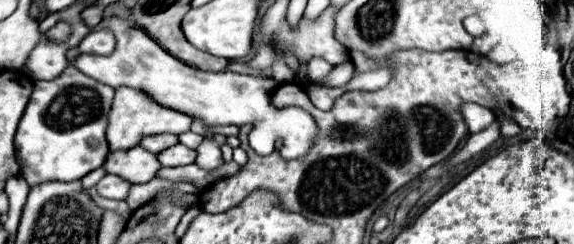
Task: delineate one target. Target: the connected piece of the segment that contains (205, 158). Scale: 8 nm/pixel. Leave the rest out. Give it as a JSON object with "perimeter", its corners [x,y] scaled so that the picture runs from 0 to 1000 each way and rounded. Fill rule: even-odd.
{"perimeter":[[[361,553],[361,561],[357,561],[357,586],[350,586],[350,594],[343,602],[343,652],[340,652],[340,668],[343,668],[347,684],[354,684],[357,701],[368,701],[368,693],[375,701],[375,693],[385,676],[382,652],[385,652],[385,635],[382,635],[382,594],[368,578],[368,553]]]}

